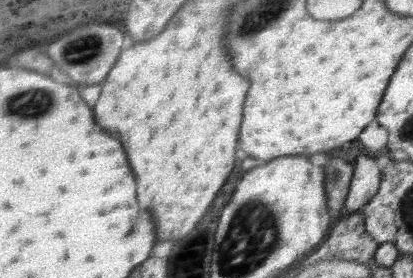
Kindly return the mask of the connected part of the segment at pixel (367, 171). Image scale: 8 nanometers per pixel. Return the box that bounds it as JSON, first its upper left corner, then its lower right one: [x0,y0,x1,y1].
[343,152,381,214]

